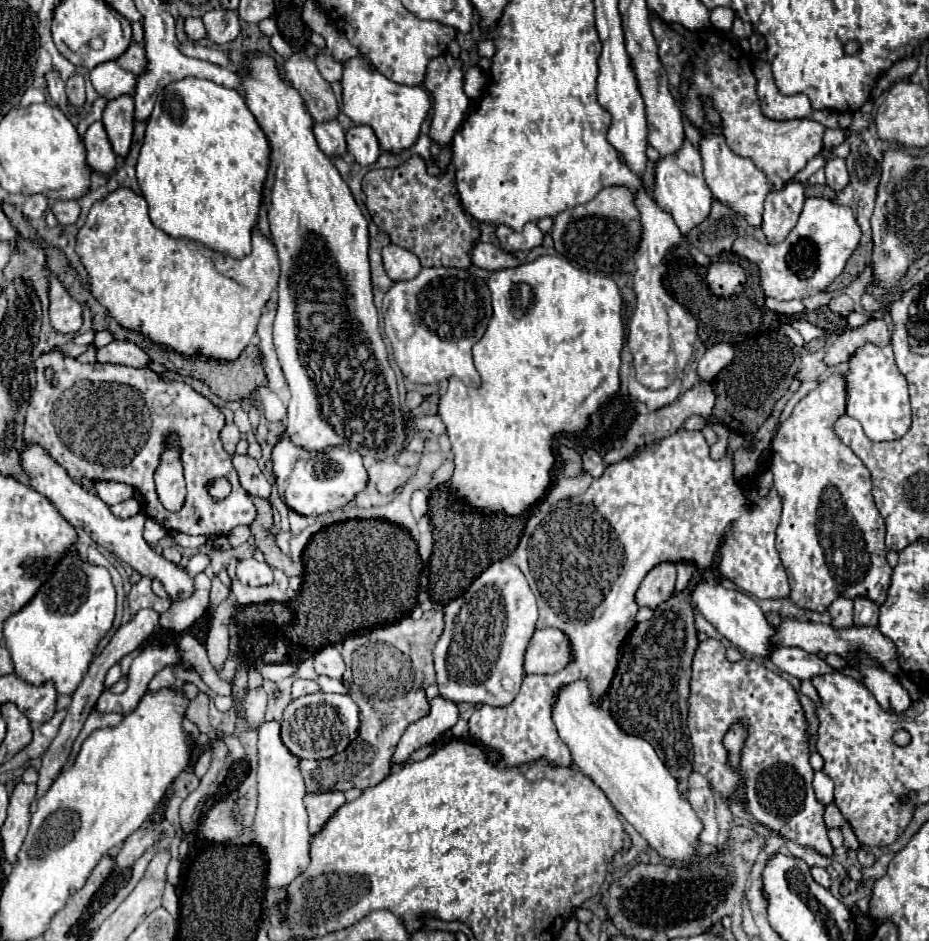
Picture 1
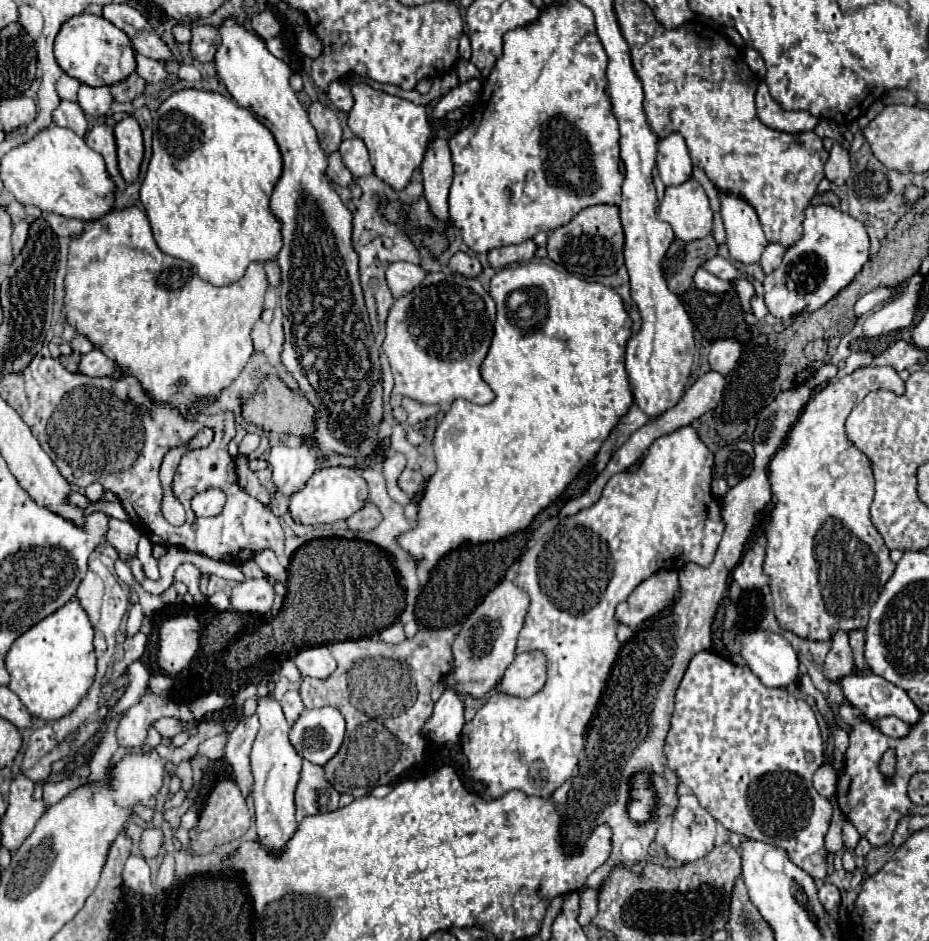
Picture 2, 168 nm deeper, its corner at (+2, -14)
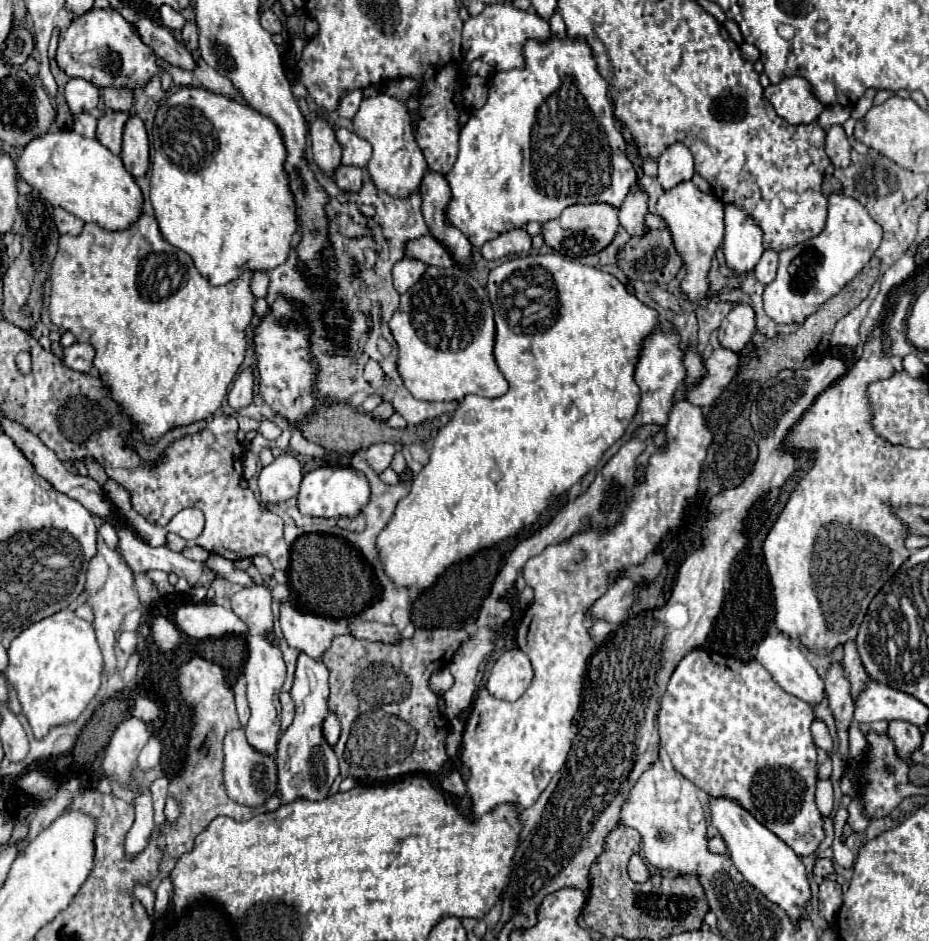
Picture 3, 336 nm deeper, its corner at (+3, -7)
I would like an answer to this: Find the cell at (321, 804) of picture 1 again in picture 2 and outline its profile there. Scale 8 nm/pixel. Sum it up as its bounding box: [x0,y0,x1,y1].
[296,760,338,822]

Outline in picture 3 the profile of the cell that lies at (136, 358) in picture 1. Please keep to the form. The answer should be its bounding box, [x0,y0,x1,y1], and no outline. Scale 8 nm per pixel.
[63,343,95,373]

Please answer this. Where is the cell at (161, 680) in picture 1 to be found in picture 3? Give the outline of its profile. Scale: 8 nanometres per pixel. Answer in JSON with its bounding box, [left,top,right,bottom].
[137,737,161,771]

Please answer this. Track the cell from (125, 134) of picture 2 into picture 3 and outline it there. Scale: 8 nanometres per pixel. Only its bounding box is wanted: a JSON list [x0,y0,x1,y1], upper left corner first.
[121,115,149,177]

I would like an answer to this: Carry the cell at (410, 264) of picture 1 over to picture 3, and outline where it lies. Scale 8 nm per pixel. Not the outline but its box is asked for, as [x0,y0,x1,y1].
[393,257,427,293]

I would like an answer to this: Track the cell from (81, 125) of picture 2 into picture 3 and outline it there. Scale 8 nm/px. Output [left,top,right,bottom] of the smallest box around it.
[73,113,97,139]

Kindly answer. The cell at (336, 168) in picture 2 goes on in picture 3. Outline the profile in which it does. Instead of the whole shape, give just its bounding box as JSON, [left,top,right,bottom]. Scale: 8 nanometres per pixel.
[335,165,363,193]

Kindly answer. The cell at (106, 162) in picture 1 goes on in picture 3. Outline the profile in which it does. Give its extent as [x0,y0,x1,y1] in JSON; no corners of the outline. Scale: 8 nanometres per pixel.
[97,111,129,155]

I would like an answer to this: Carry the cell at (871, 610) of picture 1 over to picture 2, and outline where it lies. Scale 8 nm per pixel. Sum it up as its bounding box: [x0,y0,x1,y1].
[850,630,866,668]

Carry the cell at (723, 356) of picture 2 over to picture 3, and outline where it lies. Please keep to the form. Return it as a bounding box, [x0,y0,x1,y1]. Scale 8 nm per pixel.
[719,303,755,351]

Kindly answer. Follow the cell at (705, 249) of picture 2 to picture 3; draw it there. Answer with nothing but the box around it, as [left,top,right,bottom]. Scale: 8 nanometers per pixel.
[617,227,683,285]

